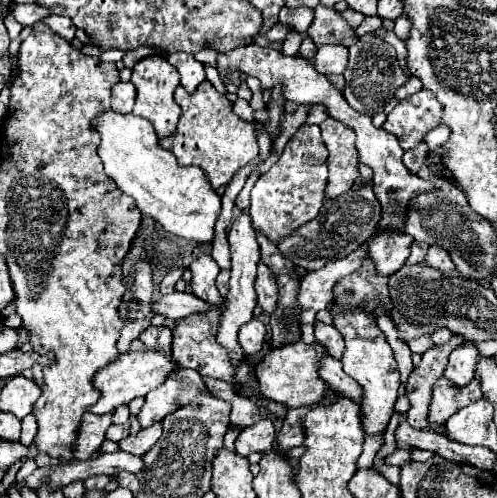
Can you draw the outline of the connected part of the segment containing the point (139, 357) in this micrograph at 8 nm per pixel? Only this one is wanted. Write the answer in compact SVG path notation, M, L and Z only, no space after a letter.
M145 348L143 352L125 352L121 354L115 362L111 362L109 366L105 366L103 370L99 370L95 374L95 388L101 390L101 398L95 406L91 406L89 410L95 414L107 414L111 410L115 410L121 404L129 404L133 398L137 396L147 396L151 390L155 390L157 386L161 386L161 382L165 382L167 374L177 366L177 362L167 356L161 354L161 350L149 350Z

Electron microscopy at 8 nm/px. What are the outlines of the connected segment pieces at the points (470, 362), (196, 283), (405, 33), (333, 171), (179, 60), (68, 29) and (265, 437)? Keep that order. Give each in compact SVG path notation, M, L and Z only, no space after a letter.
M465 340L451 352L449 364L445 368L445 378L449 378L455 386L469 384L473 380L473 366L477 364L477 358L479 358L477 346Z
M201 254L199 258L195 258L191 262L189 270L193 272L193 280L191 280L193 294L197 294L205 302L221 304L223 298L221 298L221 294L217 292L217 286L215 286L215 278L221 270L217 266L217 262L209 254Z
M401 14L401 18L395 20L395 34L399 36L399 40L407 40L411 32L411 18L407 14Z
M329 120L319 124L325 146L329 150L329 182L325 188L327 198L337 198L345 190L353 186L353 182L361 176L359 174L359 158L355 146L355 134L347 126L329 124Z
M175 52L175 54L169 54L167 60L179 70L179 74L181 74L181 86L189 94L193 94L195 88L205 80L205 66L201 62L197 62L193 54Z
M51 14L51 16L43 18L43 22L45 22L51 30L55 30L59 36L63 36L65 40L71 40L71 38L75 36L75 26L73 26L73 22L69 22L69 18L65 18L65 16Z
M263 418L255 422L253 426L247 426L241 430L235 448L241 456L249 456L251 452L265 452L271 450L275 442L275 428L269 418Z

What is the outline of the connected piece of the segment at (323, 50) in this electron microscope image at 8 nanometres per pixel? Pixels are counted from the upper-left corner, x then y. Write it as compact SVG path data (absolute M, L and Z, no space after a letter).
M327 44L327 46L319 46L313 64L321 74L343 74L347 62L349 62L347 46Z

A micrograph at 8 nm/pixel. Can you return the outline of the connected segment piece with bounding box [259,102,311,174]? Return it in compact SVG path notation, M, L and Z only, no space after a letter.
M287 102L287 106L285 106L285 120L283 120L283 124L281 124L281 134L279 134L279 138L277 138L277 142L275 142L275 152L273 152L273 156L269 156L267 162L261 166L259 174L265 174L265 172L277 162L277 158L281 156L283 146L289 142L289 138L295 134L295 130L297 130L301 124L305 124L309 110L311 110L311 106L305 108L305 106L297 106L297 104L293 104L293 102Z

